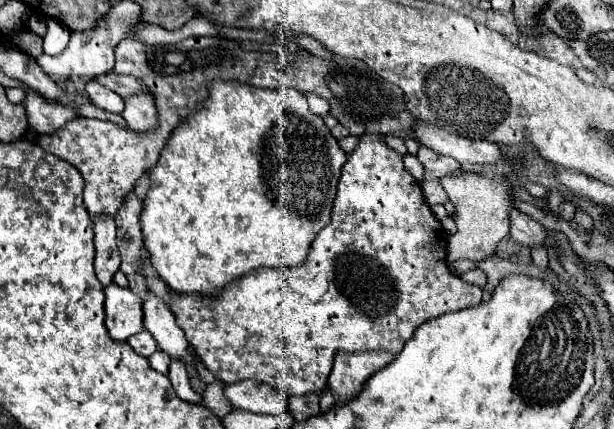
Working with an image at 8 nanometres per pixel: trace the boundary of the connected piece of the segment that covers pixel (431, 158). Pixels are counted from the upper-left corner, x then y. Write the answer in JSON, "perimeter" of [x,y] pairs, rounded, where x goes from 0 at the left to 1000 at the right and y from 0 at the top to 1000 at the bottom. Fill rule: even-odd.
{"perimeter":[[[684,340],[681,373],[694,387],[694,415],[720,415],[720,410],[736,406],[739,396],[749,392],[749,382],[743,373],[730,373],[723,364],[713,364],[710,354],[697,350],[694,340]]]}

